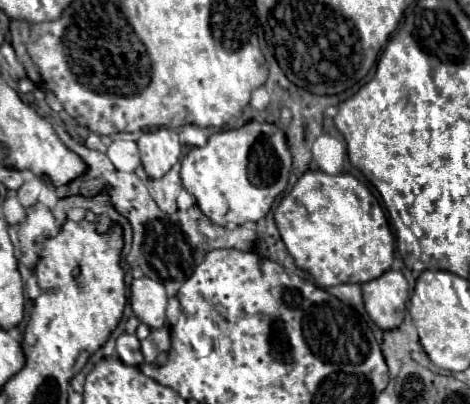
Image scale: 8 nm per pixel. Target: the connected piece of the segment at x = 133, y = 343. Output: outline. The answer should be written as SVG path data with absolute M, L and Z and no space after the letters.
M123 332L119 338L117 338L117 356L125 362L125 364L131 364L131 366L139 366L143 362L143 356L141 356L141 348L139 348L139 340L135 334L127 334Z

